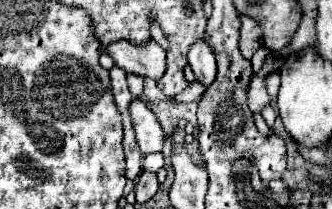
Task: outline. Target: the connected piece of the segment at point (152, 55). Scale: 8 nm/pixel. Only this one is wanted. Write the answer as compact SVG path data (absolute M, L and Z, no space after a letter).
M116 40L106 44L104 50L112 56L114 66L122 68L124 72L148 76L154 80L158 80L158 76L164 72L166 52L156 42L150 42L146 48L138 48L128 40Z

